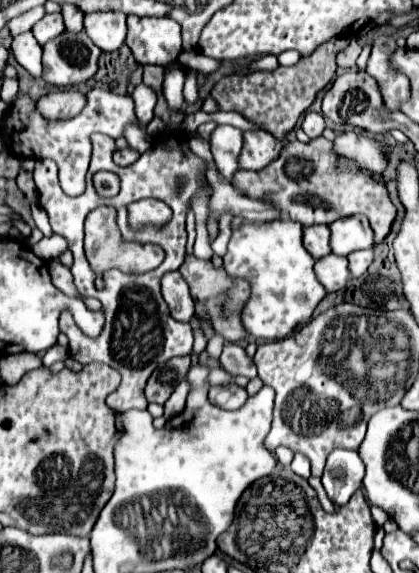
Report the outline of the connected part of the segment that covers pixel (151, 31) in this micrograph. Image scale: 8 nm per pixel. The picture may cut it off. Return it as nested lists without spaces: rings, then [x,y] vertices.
[[[128,17],[126,45],[142,65],[170,65],[182,51],[180,25],[170,17]]]

